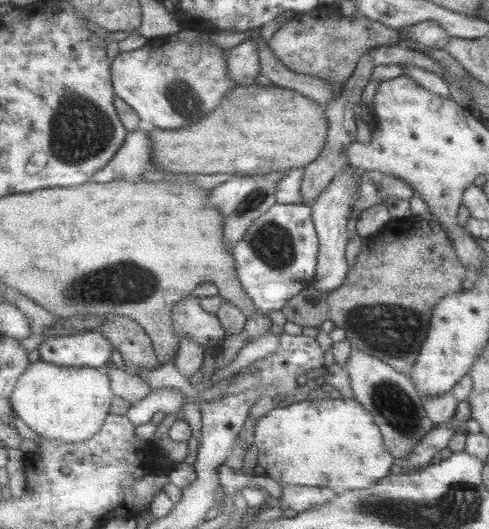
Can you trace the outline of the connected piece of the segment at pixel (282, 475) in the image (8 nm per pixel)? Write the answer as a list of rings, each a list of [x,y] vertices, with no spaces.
[[[352,396],[339,399],[321,399],[315,398],[310,400],[297,400],[295,402],[287,401],[284,406],[278,406],[271,410],[266,417],[261,418],[256,425],[255,444],[259,450],[259,466],[263,467],[267,472],[267,477],[272,478],[280,487],[296,487],[296,486],[314,486],[331,489],[336,495],[350,490],[359,490],[372,487],[380,478],[387,476],[394,460],[388,451],[384,448],[381,432],[378,430],[372,415],[353,399]]]

